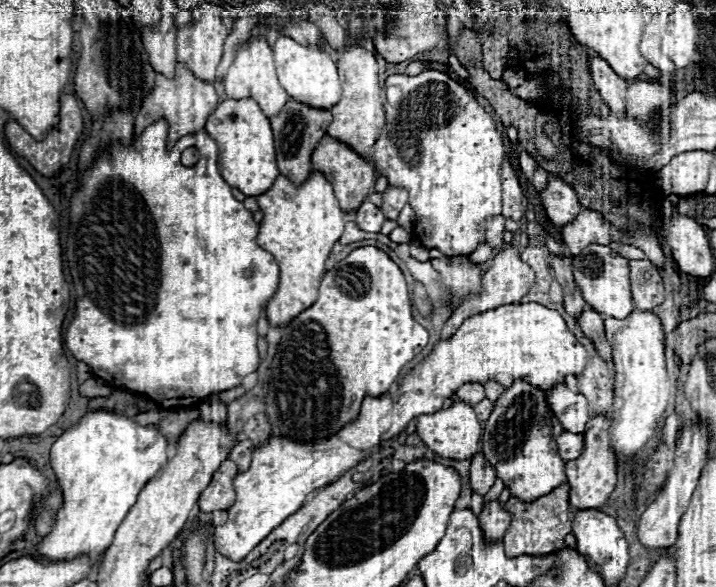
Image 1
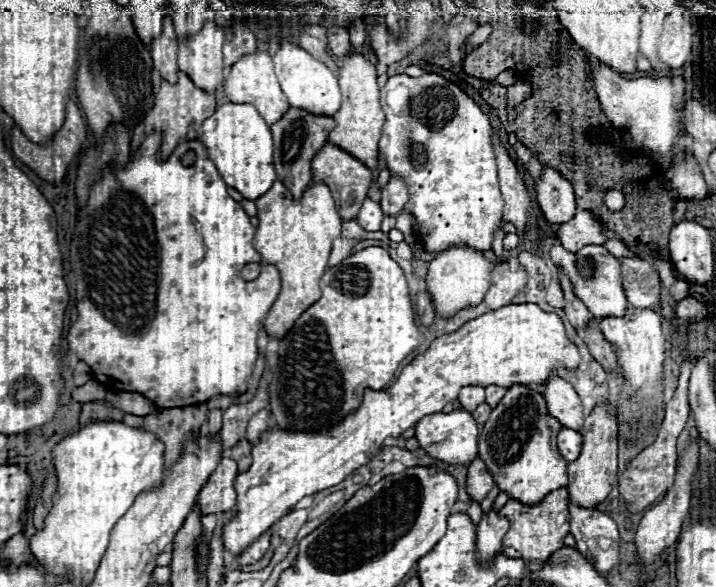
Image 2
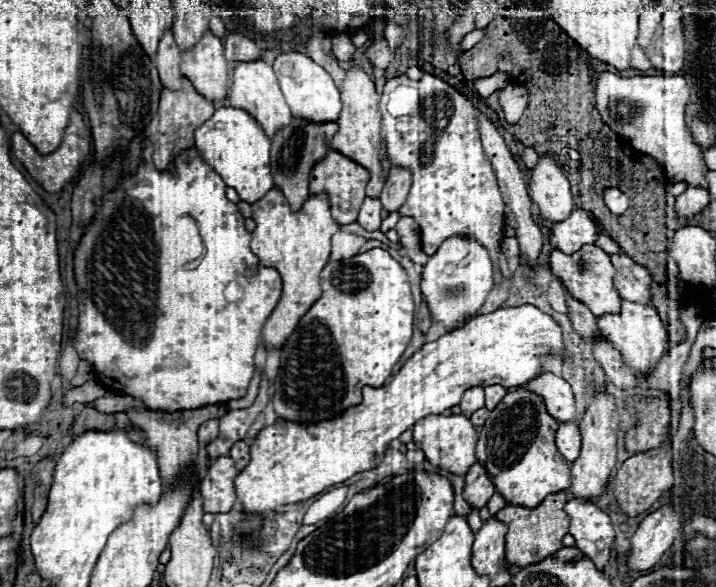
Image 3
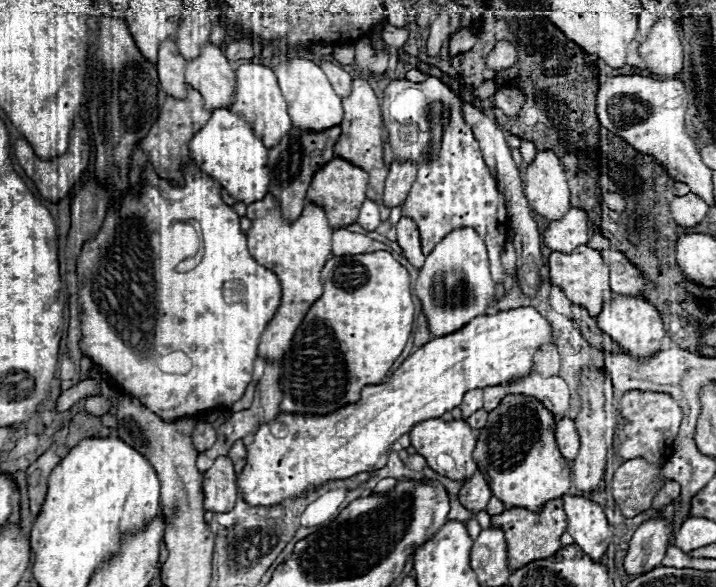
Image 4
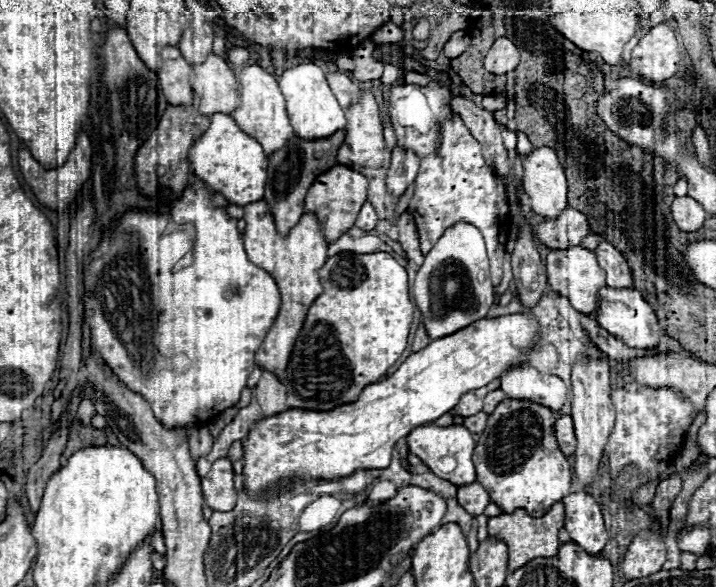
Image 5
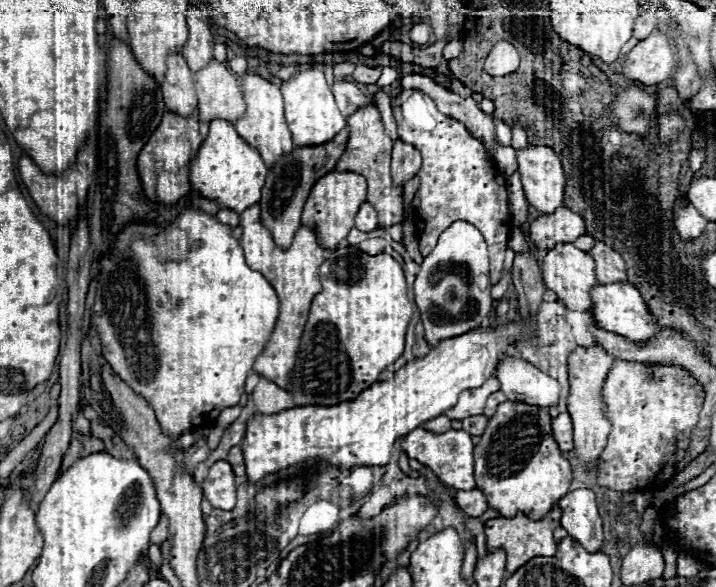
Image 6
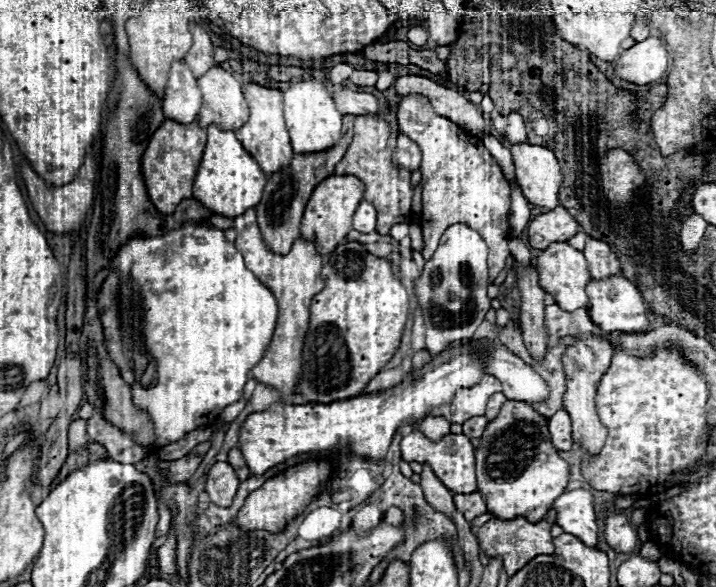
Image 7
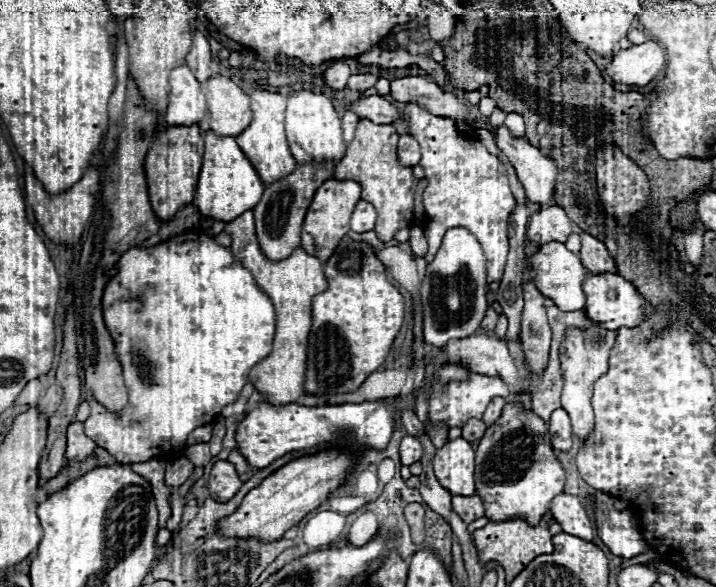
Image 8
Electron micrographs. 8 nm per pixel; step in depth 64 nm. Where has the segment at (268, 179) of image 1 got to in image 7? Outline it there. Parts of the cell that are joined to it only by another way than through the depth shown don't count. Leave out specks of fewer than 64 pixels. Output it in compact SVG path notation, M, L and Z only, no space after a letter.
M216 124L208 126L208 142L202 154L202 160L194 178L194 198L198 198L204 206L214 210L214 214L222 216L240 216L248 208L254 208L266 184L266 176L254 156L242 146L242 142L234 136L232 130L222 130Z

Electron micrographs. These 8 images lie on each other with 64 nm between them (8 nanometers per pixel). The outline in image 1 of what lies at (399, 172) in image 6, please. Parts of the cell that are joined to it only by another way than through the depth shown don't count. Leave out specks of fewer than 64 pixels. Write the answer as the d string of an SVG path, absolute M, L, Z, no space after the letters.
M390 188L384 192L384 204L382 204L382 212L386 216L386 220L398 220L400 210L404 208L404 204L408 202L408 192L404 188Z

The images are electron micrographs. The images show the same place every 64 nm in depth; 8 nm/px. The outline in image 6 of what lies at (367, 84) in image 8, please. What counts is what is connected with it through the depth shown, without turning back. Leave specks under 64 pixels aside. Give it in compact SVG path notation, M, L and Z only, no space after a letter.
M358 64L354 70L354 74L352 74L352 78L354 78L356 82L360 82L360 84L374 84L374 82L380 78L380 72L382 72L380 66L370 68L370 66Z

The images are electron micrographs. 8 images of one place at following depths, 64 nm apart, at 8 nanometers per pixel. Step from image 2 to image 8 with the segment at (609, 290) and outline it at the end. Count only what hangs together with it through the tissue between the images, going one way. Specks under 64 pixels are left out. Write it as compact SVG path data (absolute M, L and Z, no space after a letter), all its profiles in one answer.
M548 242L544 246L540 246L540 250L530 258L530 266L534 272L534 282L538 286L538 290L552 298L554 304L564 310L564 312L574 312L574 310L582 310L586 304L586 296L582 292L582 282L588 276L588 270L584 268L582 260L578 254L570 252L562 242Z

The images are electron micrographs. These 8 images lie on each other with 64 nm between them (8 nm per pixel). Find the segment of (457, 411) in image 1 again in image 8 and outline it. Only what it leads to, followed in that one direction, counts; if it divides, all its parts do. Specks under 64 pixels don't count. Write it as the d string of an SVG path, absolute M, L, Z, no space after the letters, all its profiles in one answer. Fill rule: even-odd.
M402 440L400 444L400 458L404 466L410 466L412 462L418 462L422 458L422 444L420 440ZM450 440L442 448L438 448L434 456L434 464L438 464L438 482L450 492L458 496L472 496L474 488L474 448L468 440Z

